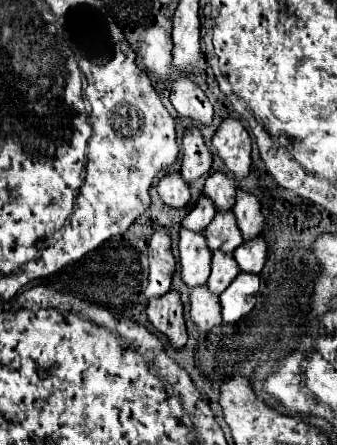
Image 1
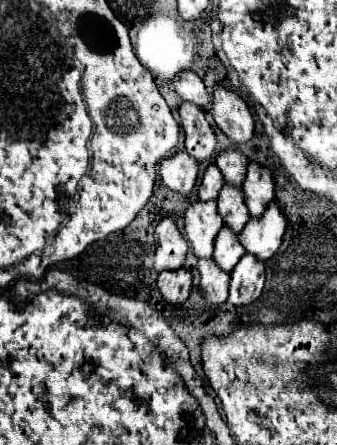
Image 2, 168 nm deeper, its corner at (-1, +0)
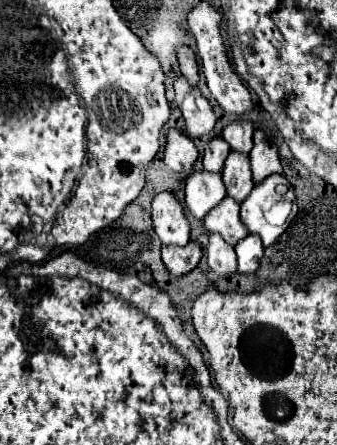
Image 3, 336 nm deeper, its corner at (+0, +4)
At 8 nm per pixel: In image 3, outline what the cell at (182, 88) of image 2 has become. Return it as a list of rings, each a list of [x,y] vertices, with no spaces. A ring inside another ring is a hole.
[[[179,46],[177,48],[177,60],[181,66],[181,74],[191,82],[191,86],[197,86],[199,82],[199,64],[197,56],[189,46]]]

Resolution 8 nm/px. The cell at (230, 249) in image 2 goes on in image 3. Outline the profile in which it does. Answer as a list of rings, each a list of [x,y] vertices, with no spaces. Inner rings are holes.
[[[225,196],[215,208],[211,208],[203,224],[209,232],[219,232],[223,240],[231,242],[233,246],[249,234],[247,226],[239,218],[239,204],[231,196]]]

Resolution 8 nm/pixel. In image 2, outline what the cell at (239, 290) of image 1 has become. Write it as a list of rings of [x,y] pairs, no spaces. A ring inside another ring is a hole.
[[[244,254],[244,258],[236,264],[236,270],[230,274],[230,296],[228,302],[232,306],[248,306],[252,304],[264,288],[264,264]]]

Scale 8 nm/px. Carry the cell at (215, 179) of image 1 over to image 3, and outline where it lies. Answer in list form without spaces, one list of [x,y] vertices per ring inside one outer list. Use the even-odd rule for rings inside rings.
[[[233,120],[223,128],[223,138],[231,148],[239,152],[249,152],[253,148],[253,122],[251,120]]]

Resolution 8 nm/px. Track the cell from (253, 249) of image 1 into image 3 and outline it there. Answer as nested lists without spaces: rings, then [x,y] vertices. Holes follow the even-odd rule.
[[[271,174],[267,178],[263,178],[263,182],[255,184],[251,194],[241,202],[243,222],[249,228],[249,232],[257,232],[261,236],[263,246],[271,246],[295,218],[297,208],[293,206],[293,212],[289,214],[289,218],[285,220],[283,226],[275,226],[269,220],[265,220],[265,214],[281,200],[291,200],[291,202],[295,200],[293,186],[289,184],[289,180],[283,174]]]

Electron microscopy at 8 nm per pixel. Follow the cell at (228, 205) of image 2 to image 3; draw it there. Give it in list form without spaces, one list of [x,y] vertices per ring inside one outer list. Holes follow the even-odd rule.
[[[231,150],[225,166],[223,166],[223,182],[227,188],[227,194],[231,194],[237,202],[243,202],[247,194],[253,190],[253,174],[249,164],[249,154]]]

